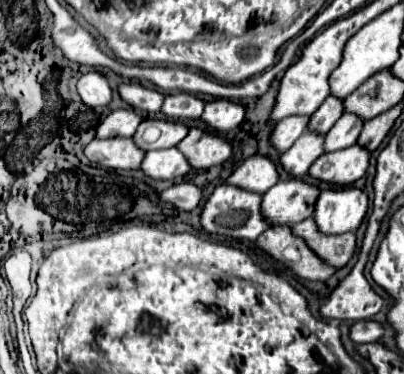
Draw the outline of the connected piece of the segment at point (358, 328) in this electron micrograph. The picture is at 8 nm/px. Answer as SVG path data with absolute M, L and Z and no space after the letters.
M373 319L369 321L357 321L351 327L351 339L355 343L375 343L385 335L385 327Z

